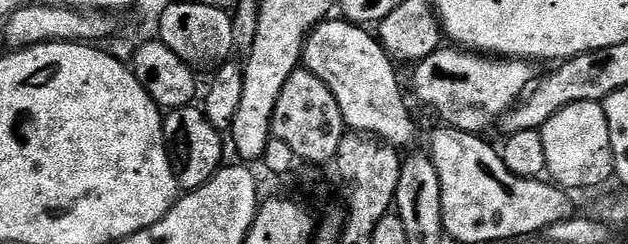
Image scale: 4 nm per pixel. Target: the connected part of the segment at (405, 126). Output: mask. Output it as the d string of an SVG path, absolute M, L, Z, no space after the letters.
M327 18L310 33L304 49L305 71L316 74L336 98L346 120L346 128L358 134L371 132L371 137L390 146L410 144L414 140L414 120L406 109L406 100L402 97L402 84L398 81L398 72L394 69L395 61L385 51L377 35L369 36L365 27L351 23L345 18Z

